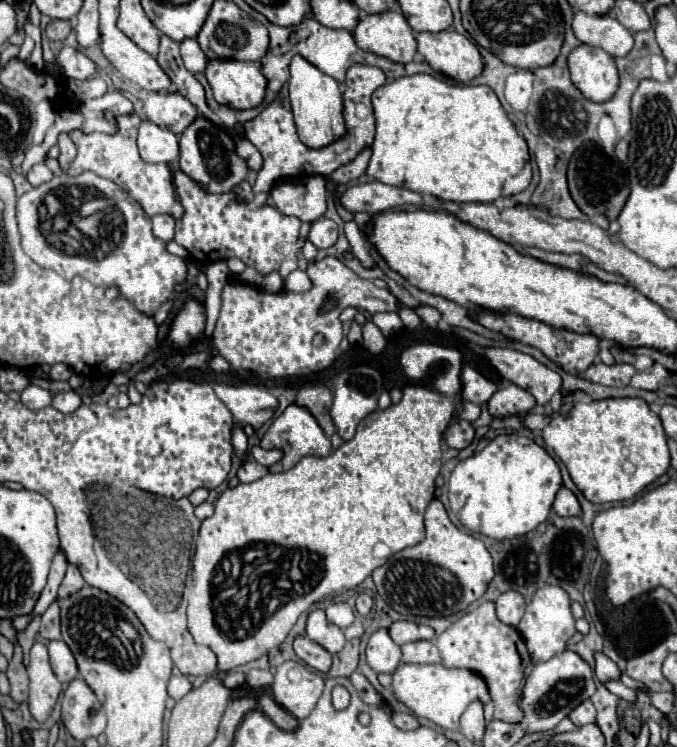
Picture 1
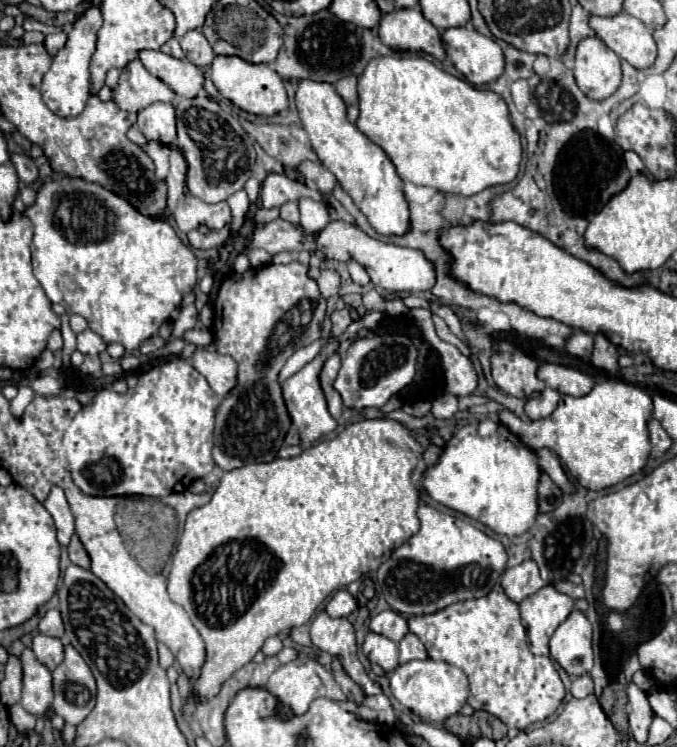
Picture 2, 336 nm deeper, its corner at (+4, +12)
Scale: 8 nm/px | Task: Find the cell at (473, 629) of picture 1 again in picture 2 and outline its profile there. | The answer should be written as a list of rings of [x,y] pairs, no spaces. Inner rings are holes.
[[[499,584],[493,586],[493,590],[483,598],[463,600],[449,604],[447,608],[427,614],[427,616],[411,616],[409,618],[409,630],[419,636],[419,640],[425,644],[427,654],[431,660],[443,660],[447,664],[453,664],[469,676],[471,690],[469,690],[469,704],[475,710],[485,710],[493,716],[497,716],[507,728],[525,730],[535,722],[543,722],[551,714],[557,712],[565,698],[563,682],[551,662],[549,656],[535,656],[527,646],[527,632],[519,618],[519,606],[509,600]]]

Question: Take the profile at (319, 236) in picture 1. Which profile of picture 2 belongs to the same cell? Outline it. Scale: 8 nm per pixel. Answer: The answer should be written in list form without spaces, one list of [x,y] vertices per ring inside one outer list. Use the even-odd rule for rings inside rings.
[[[301,198],[299,210],[301,210],[301,228],[305,228],[305,232],[309,232],[309,234],[319,232],[321,228],[325,228],[331,222],[329,210],[323,202],[315,202],[311,198]]]

